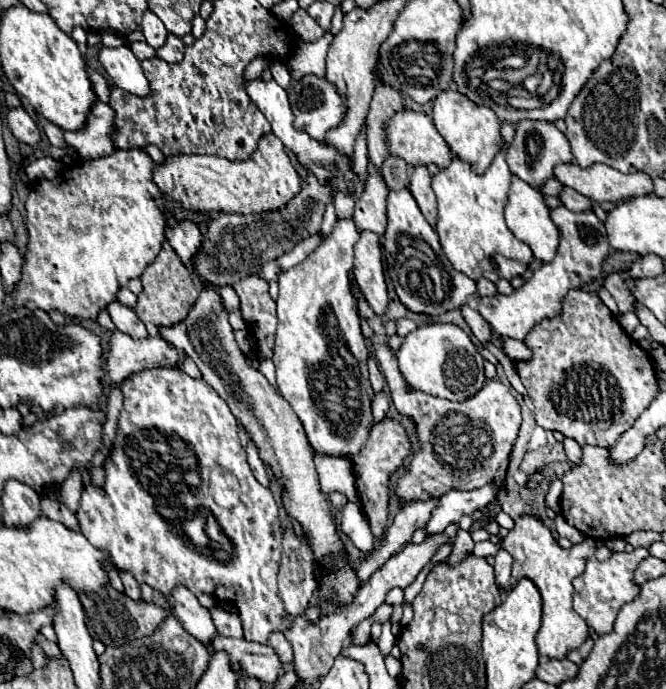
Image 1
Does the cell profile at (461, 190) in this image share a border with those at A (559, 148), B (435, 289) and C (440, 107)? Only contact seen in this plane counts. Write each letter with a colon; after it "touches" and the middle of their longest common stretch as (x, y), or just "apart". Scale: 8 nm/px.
A: touches (507, 163)
B: touches (449, 259)
C: touches (473, 167)

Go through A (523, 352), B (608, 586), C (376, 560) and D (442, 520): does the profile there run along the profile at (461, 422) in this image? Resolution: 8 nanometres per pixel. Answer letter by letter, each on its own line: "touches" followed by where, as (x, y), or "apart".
A: apart
B: apart
C: touches (422, 499)
D: touches (466, 489)

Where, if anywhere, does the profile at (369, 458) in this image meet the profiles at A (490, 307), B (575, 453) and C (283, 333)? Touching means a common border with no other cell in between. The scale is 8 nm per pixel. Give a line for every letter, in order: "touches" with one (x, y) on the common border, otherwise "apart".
A: apart
B: apart
C: touches (365, 441)

